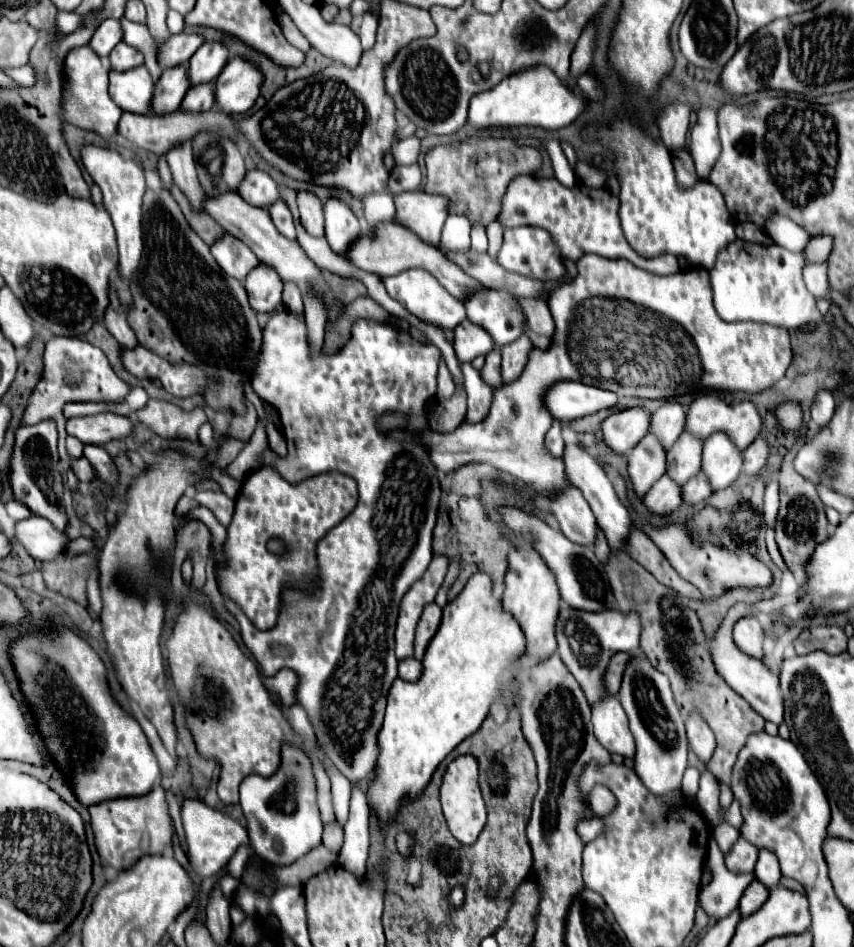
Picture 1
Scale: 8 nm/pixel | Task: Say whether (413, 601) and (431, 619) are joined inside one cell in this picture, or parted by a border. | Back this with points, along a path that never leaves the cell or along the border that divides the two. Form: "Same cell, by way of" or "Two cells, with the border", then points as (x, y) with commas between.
Two cells, with the border (414, 658), (414, 640), (418, 622), (420, 621), (421, 615), (423, 614), (424, 608), (429, 603), (434, 602)

